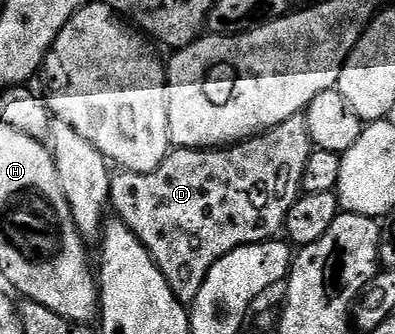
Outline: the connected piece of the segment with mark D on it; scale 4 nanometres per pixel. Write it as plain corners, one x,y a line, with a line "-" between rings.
299,115
272,127
266,133
260,133
248,141
240,141
237,145
229,147
219,147
216,149
179,149
166,154
166,158
160,163
160,167
151,173
132,173
129,171
118,171
110,178
110,204
113,212
126,224
134,233
140,244
146,248
156,267
168,281
168,287
172,289
178,300
183,303
191,303
196,299
197,292
200,291
201,284
205,281
208,271
212,270
212,265
230,251
235,251
238,247
258,244
261,241
268,241
277,238
283,232
286,224
288,211
297,203
302,193
302,180
304,179
304,167
308,167
308,159
312,152
312,142
310,132
306,126
305,116

